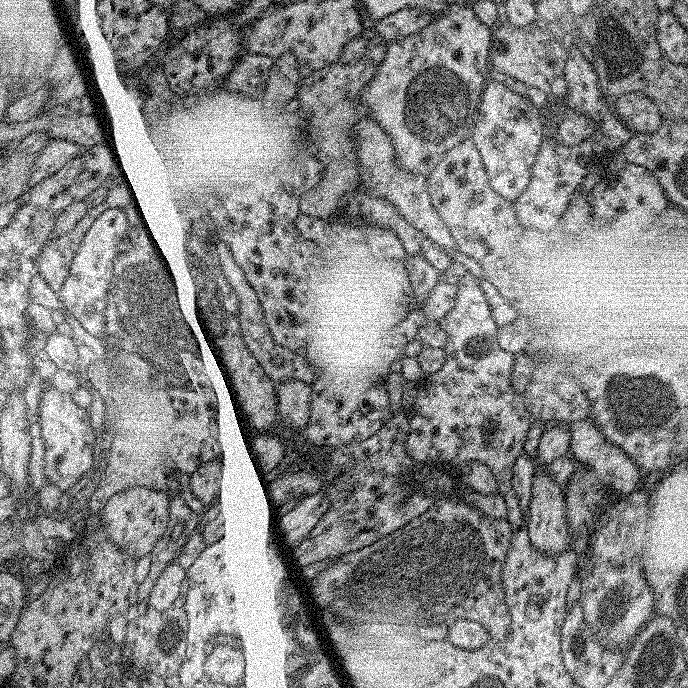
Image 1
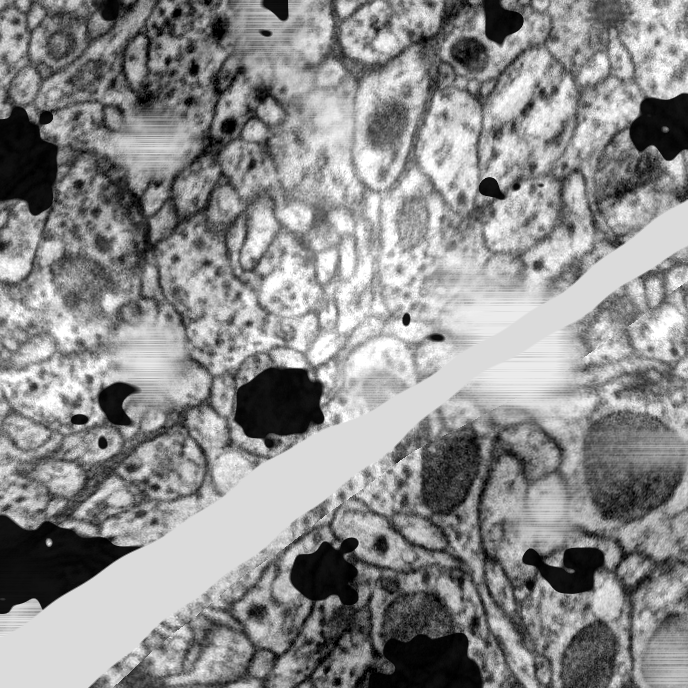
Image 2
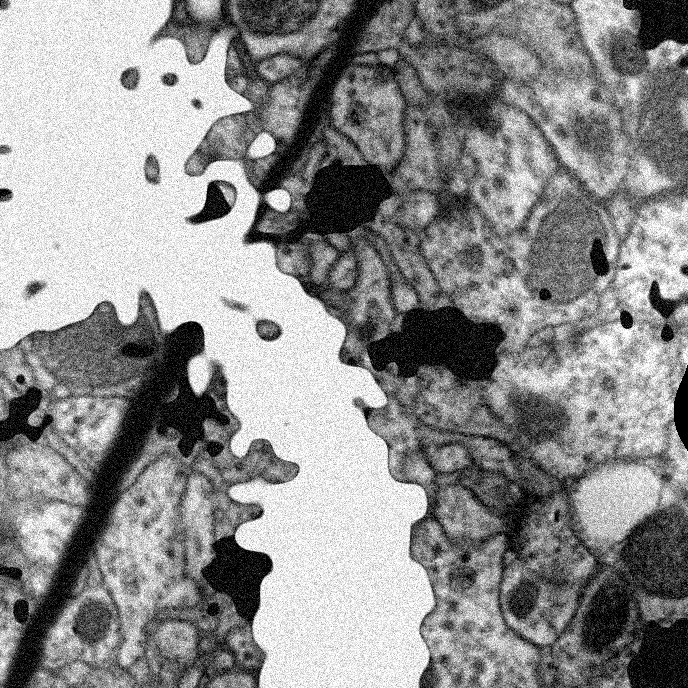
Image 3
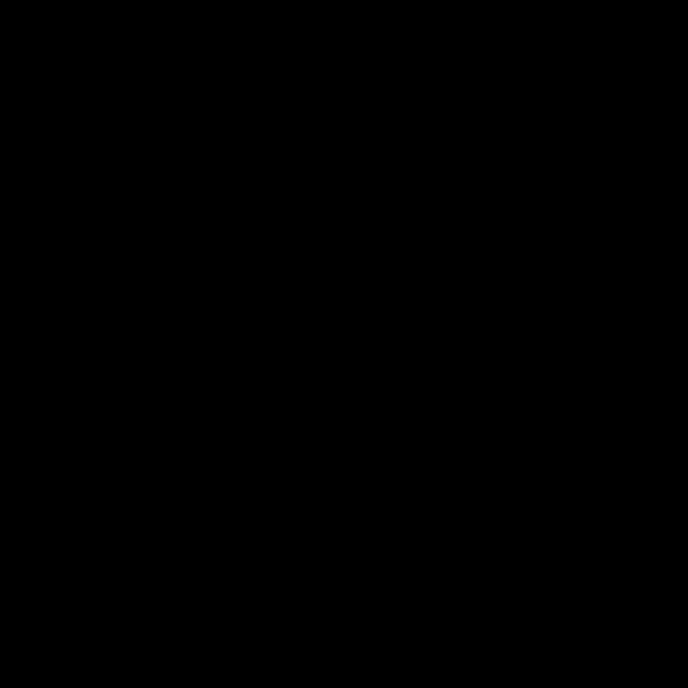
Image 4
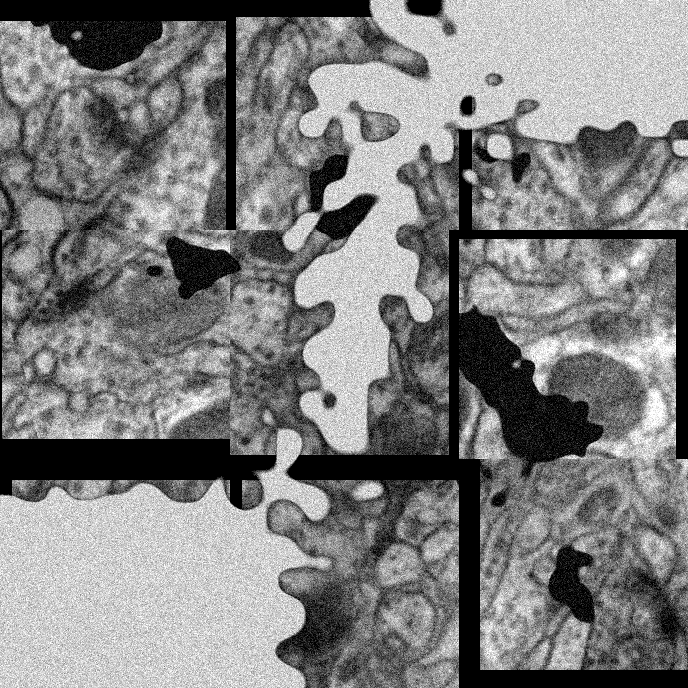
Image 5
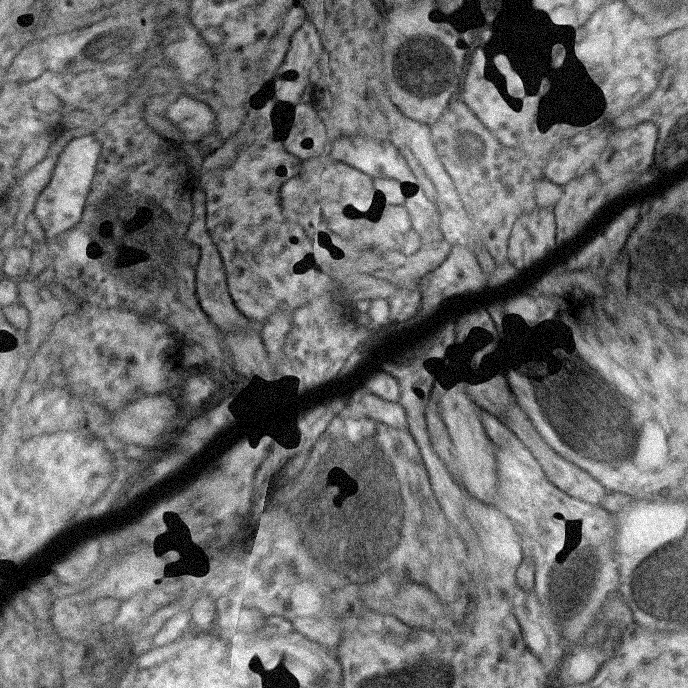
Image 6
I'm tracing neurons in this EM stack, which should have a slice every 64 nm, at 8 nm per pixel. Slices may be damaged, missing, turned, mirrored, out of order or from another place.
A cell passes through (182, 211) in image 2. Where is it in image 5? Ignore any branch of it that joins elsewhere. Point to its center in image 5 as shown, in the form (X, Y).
(290, 50)

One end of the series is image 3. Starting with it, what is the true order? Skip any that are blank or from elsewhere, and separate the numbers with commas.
3, 1, 6, 5, 2

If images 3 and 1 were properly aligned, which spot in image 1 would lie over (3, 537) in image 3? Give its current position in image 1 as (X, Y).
(88, 514)

